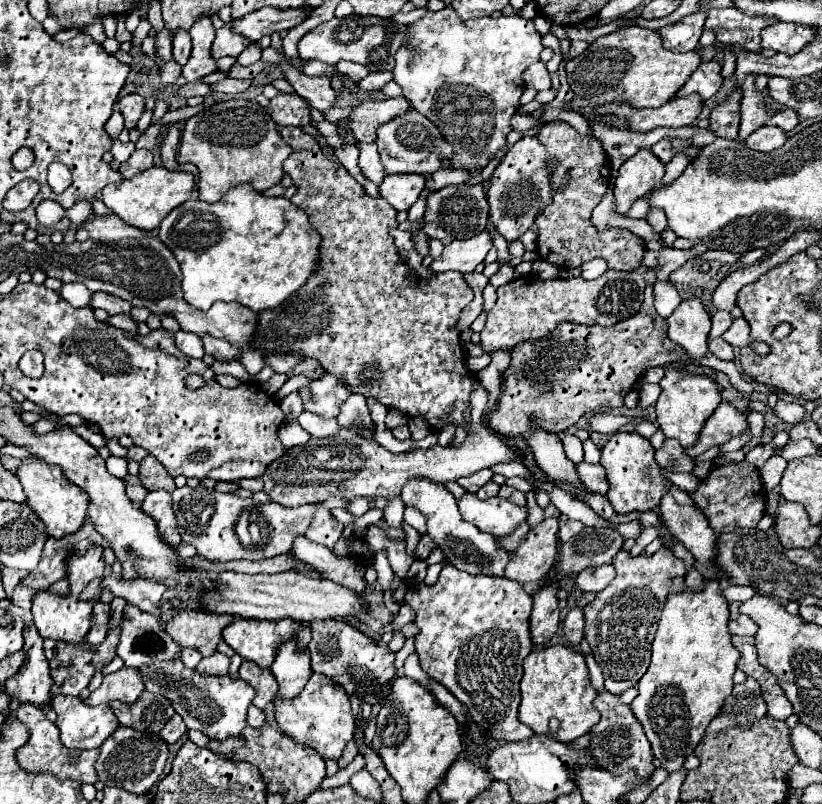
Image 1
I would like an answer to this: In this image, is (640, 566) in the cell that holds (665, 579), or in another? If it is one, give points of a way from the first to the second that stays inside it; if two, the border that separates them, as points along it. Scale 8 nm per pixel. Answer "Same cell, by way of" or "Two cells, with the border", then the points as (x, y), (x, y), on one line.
Same cell, by way of (652, 577)

